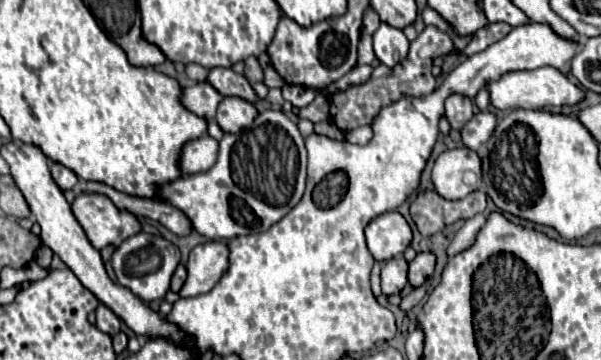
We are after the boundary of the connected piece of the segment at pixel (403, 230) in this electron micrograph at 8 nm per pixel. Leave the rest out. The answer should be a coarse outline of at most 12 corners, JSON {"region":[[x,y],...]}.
{"region":[[387,211],[365,227],[371,255],[401,255],[413,235],[401,213]]}

